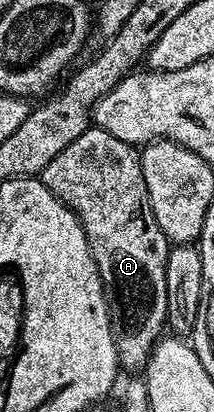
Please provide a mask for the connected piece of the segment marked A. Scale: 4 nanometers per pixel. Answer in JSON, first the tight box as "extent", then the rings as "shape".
{"extent":[40,125,172,368],"shape":[[[91,125],[84,133],[80,133],[80,137],[76,137],[76,141],[72,141],[72,145],[68,145],[68,149],[64,149],[64,153],[48,161],[40,178],[44,186],[82,222],[90,252],[94,255],[102,278],[119,364],[123,368],[145,368],[146,362],[150,360],[150,354],[154,352],[154,346],[163,338],[168,327],[165,263],[172,247],[160,225],[156,225],[156,217],[150,208],[148,185],[144,181],[139,148],[133,143],[120,141],[120,137],[112,137],[112,133],[104,129]]]}

